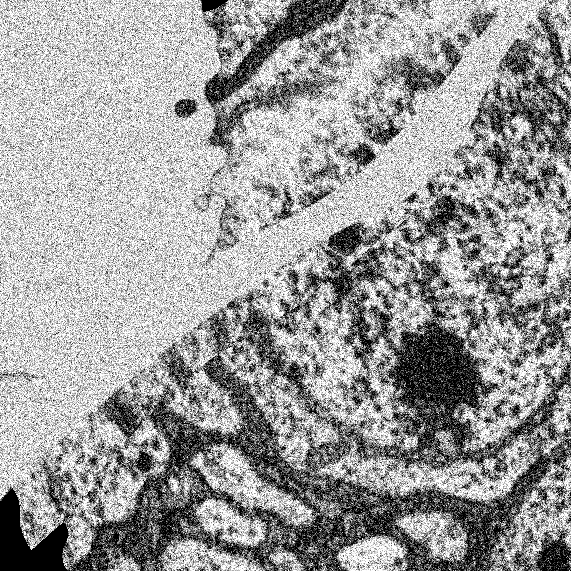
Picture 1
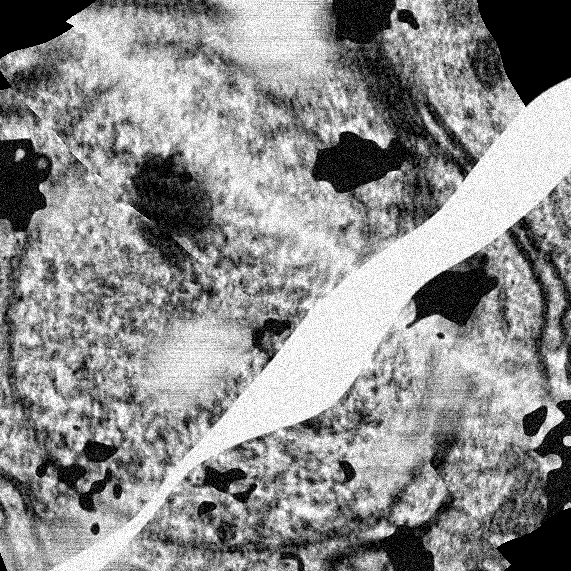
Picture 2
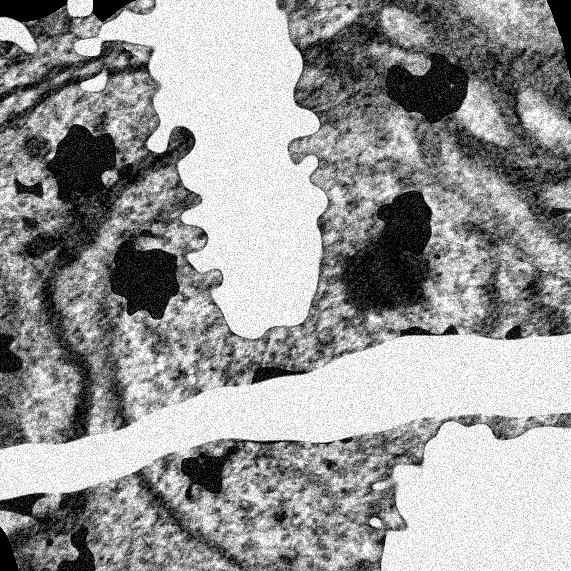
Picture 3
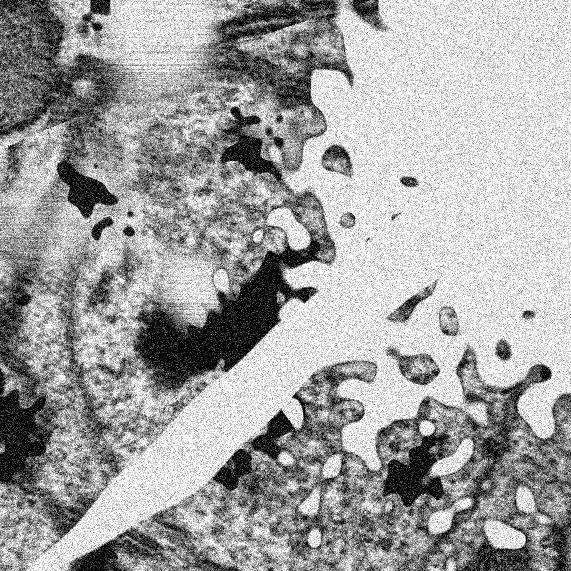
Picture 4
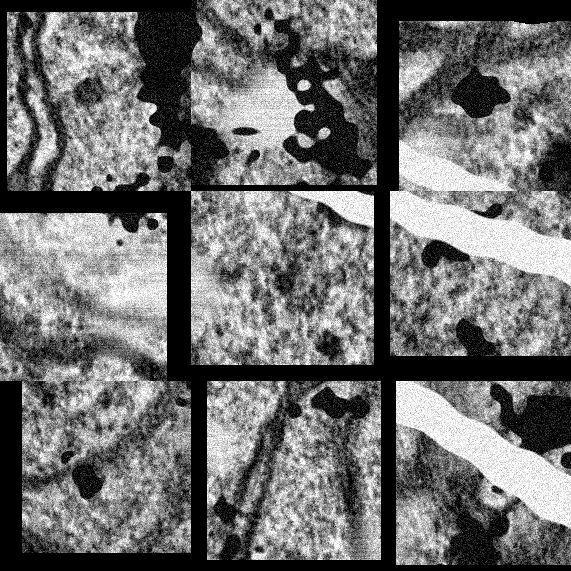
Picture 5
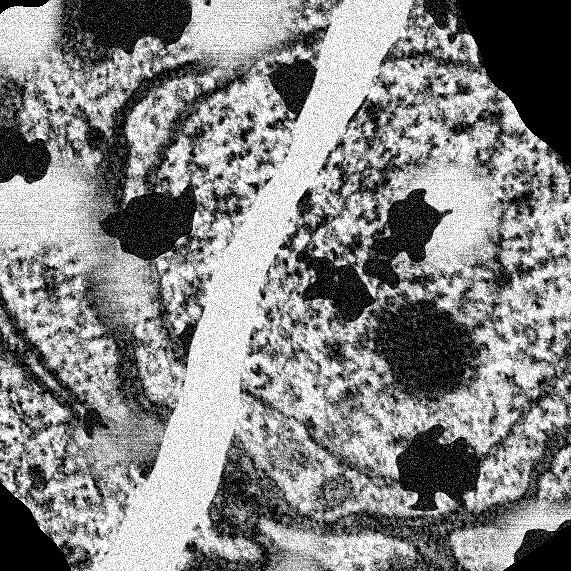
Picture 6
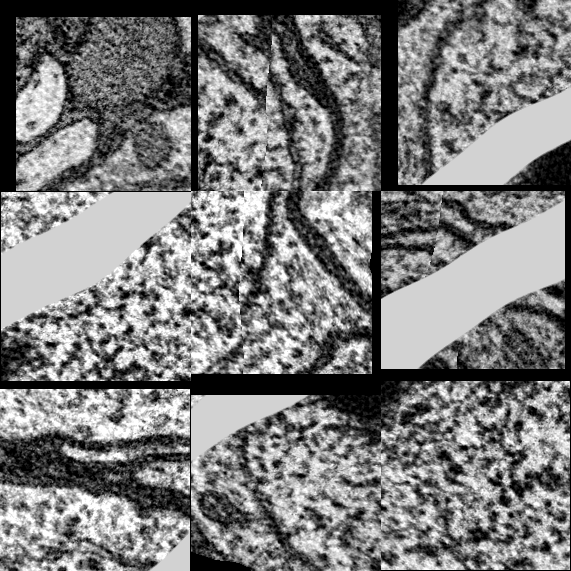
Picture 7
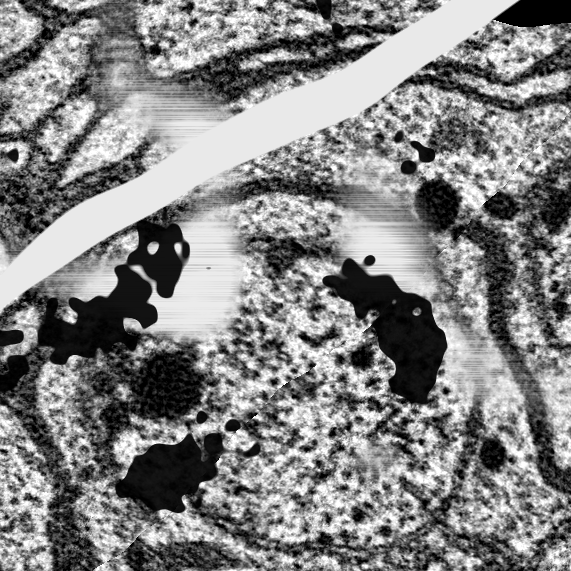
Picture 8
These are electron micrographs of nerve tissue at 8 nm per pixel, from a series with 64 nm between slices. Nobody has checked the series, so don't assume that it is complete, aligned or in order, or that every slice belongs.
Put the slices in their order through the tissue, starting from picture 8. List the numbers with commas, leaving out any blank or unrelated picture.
8, 1, 5, 3, 6, 4, 2, 7

